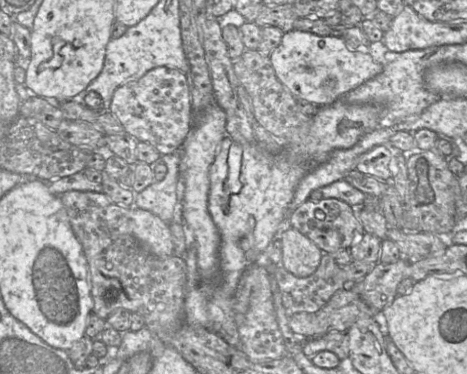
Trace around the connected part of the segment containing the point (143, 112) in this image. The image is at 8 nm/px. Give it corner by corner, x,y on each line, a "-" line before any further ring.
157,67
138,80
118,87
109,111
126,132
140,142
150,143
161,155
180,152
193,127
193,110
186,74
177,69

